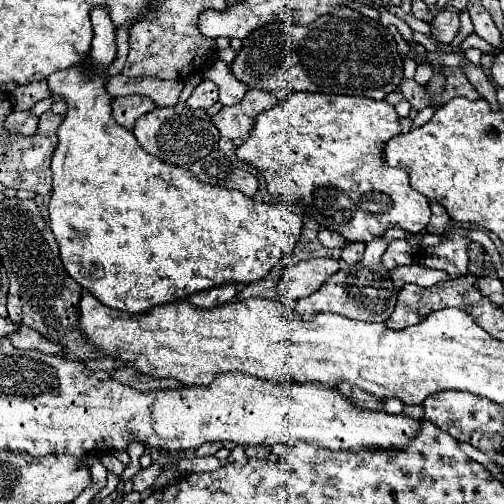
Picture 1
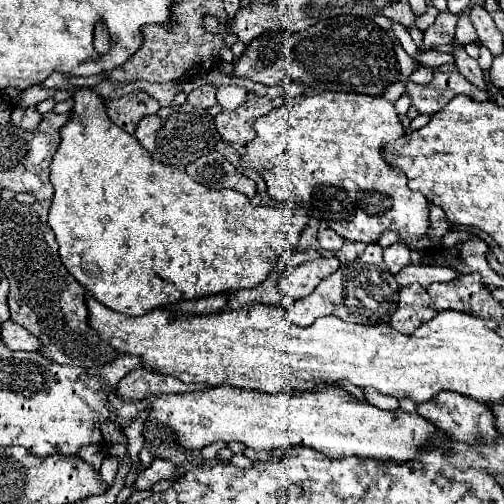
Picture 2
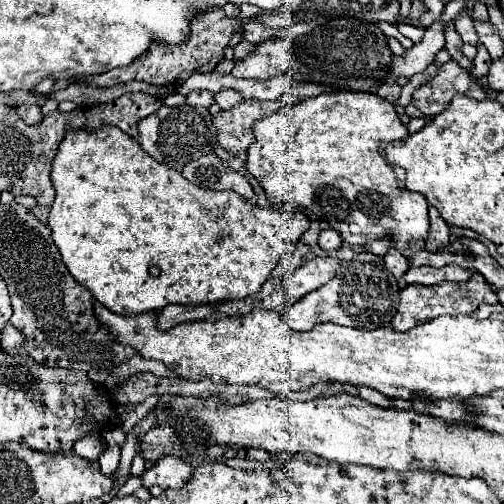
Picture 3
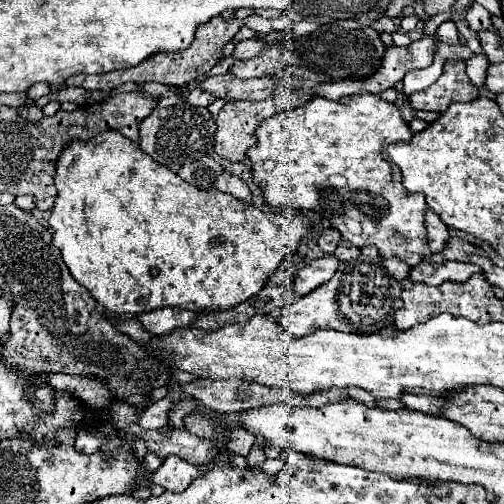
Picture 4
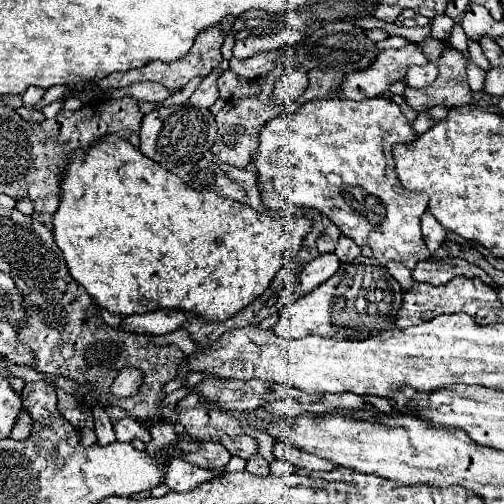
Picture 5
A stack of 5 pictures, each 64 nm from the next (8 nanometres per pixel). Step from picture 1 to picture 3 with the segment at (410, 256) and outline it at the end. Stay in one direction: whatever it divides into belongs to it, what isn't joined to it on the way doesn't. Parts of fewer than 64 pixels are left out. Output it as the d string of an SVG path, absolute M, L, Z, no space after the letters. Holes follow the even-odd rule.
M390 248L390 250L386 252L384 264L386 264L386 268L388 268L396 278L400 278L400 276L410 268L410 266L408 266L408 260L404 260L404 256L402 256L402 252L400 252L398 248Z

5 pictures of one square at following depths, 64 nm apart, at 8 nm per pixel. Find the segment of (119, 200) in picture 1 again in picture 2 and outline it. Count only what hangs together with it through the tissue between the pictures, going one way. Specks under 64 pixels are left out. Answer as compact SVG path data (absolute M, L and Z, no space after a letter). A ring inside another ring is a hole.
M98 22L94 28L94 48L100 56L110 52L110 32L106 30L106 24ZM60 72L48 76L42 86L72 92L74 102L72 118L62 126L62 142L50 162L54 198L48 224L56 234L66 270L104 306L140 316L178 300L254 288L270 274L284 252L298 246L300 232L308 224L304 208L254 206L250 198L236 190L206 188L184 170L156 162L132 134L108 118L104 100L92 88L72 86L70 78Z

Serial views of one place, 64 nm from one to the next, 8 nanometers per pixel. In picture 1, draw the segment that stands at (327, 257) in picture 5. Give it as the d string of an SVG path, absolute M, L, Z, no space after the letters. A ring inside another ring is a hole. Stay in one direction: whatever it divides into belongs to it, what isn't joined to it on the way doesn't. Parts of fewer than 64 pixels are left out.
M314 258L306 262L298 262L284 270L278 292L280 296L300 300L304 296L314 294L334 272L338 272L338 262L330 258Z

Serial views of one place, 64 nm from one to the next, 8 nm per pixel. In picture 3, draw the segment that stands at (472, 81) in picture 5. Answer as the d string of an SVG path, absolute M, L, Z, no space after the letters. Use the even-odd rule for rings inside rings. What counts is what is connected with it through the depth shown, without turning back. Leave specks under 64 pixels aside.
M478 44L478 54L474 58L474 70L472 70L472 74L476 78L486 76L488 74L488 68L490 68L490 62L492 62L492 58L488 56L488 50L482 44Z

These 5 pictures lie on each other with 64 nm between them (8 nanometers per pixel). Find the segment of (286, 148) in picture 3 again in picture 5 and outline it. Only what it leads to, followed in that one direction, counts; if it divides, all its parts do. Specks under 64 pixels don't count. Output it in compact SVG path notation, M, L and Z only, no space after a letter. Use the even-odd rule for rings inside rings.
M364 98L364 100L310 100L292 114L280 114L266 122L260 130L260 146L252 156L258 170L258 188L262 202L270 210L284 206L306 206L314 208L330 218L344 236L354 240L358 246L370 246L378 264L388 260L402 262L406 268L414 268L420 260L428 260L430 252L422 238L420 216L428 206L424 192L408 192L400 183L394 169L388 166L388 150L396 142L412 142L416 132L406 122L400 108L386 98Z

